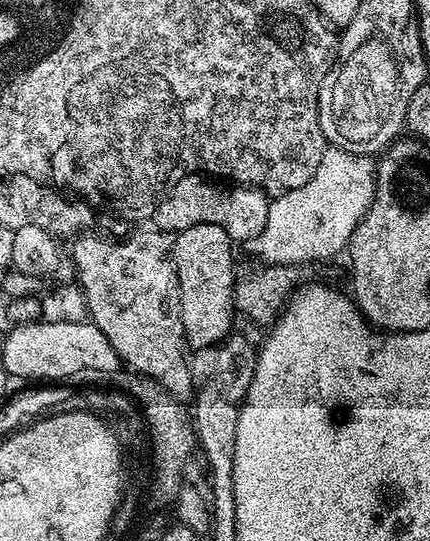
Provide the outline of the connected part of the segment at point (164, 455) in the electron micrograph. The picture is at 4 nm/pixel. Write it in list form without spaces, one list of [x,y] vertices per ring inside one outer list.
[[[119,369],[112,375],[115,388],[130,397],[138,406],[146,431],[150,433],[152,443],[152,459],[154,461],[154,479],[150,489],[150,509],[163,511],[171,508],[177,502],[179,492],[185,484],[186,461],[193,449],[196,449],[196,439],[190,434],[189,422],[184,419],[183,409],[169,392],[155,380],[133,370]]]

